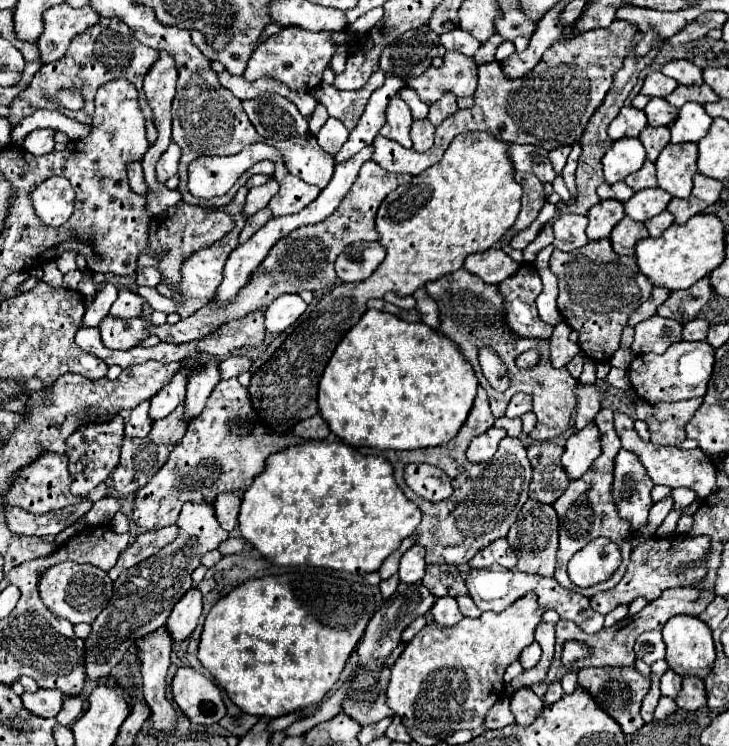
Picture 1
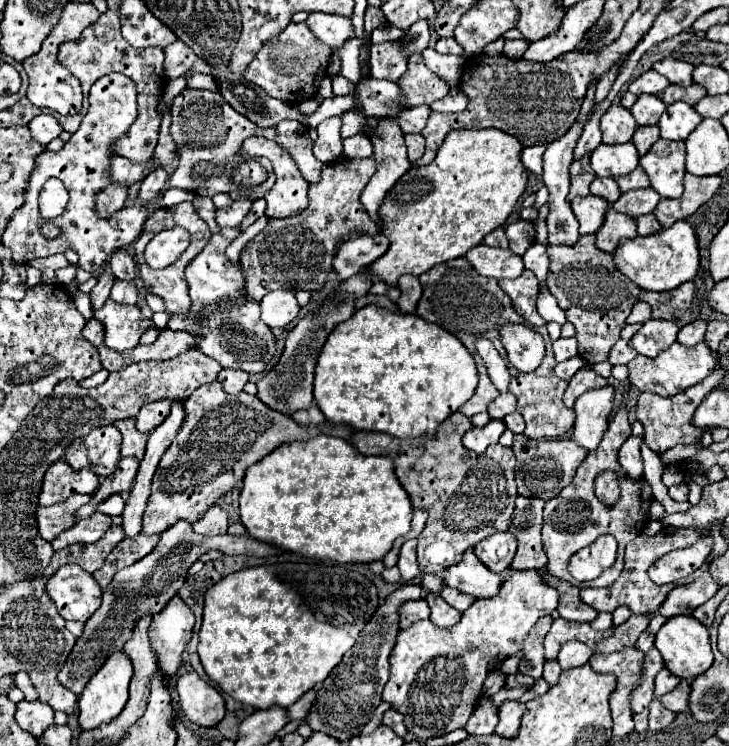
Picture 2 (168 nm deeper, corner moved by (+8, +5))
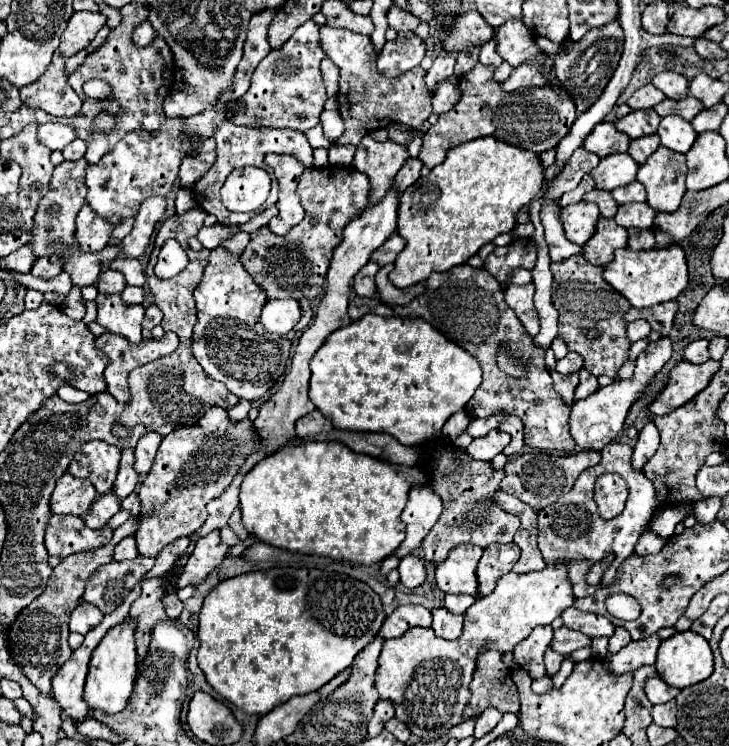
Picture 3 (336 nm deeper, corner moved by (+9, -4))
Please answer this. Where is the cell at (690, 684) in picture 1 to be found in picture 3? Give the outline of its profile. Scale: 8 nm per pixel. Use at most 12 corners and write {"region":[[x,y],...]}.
{"region":[[675,700],[653,706],[651,716],[663,728],[677,726]]}

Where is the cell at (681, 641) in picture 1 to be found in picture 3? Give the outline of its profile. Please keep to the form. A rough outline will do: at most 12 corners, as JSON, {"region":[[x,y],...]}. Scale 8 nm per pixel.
{"region":[[697,632],[661,642],[655,668],[687,688],[711,676],[713,652]]}

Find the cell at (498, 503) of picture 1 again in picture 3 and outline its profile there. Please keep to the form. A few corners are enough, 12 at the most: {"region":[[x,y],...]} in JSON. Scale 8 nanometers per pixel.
{"region":[[445,438],[423,446],[443,514],[421,544],[439,566],[463,544],[513,542],[491,500],[505,470]]}

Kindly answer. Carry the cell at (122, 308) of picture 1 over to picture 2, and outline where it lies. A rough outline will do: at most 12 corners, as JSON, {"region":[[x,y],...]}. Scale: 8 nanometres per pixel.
{"region":[[116,281],[110,295],[116,303],[134,305],[134,281]]}

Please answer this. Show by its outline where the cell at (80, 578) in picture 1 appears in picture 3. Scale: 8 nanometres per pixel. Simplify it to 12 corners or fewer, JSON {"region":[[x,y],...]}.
{"region":[[79,602],[69,614],[71,632],[87,634],[103,620],[95,604]]}

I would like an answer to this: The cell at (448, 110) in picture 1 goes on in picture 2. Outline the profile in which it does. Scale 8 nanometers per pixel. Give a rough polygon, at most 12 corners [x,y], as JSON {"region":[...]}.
{"region":[[418,105],[396,123],[402,133],[420,133],[430,117],[428,105]]}

